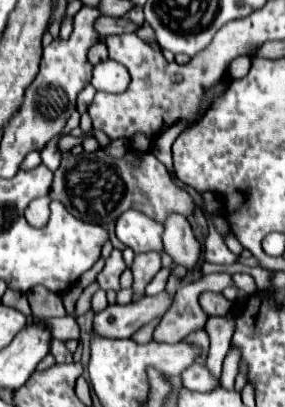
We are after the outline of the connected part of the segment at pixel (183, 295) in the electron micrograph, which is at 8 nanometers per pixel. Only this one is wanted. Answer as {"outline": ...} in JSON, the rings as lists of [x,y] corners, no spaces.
{"outline":[[[207,274],[193,284],[179,286],[179,290],[175,294],[175,302],[171,304],[171,310],[167,310],[167,314],[163,314],[161,324],[155,328],[153,338],[157,342],[175,344],[175,342],[181,342],[183,338],[187,338],[187,334],[191,334],[195,330],[203,330],[209,316],[203,312],[203,308],[197,302],[199,294],[205,290],[221,292],[231,284],[233,282],[231,282],[229,274]]]}

